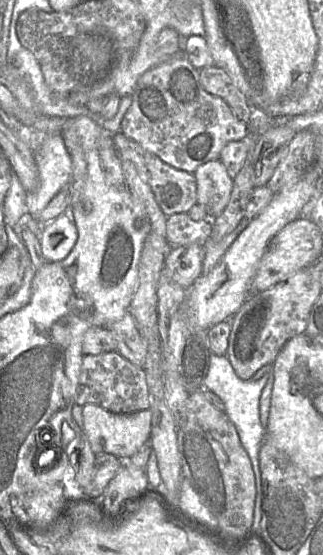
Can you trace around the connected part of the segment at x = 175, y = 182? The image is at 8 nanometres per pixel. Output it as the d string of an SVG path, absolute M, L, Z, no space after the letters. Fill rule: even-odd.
M121 132L111 136L120 159L130 160L135 164L142 178L150 186L156 203L166 216L175 213L188 213L192 206L197 204L196 179L193 173L169 165Z

